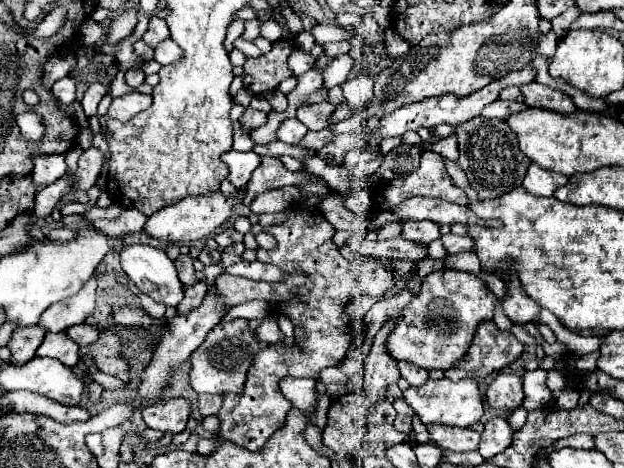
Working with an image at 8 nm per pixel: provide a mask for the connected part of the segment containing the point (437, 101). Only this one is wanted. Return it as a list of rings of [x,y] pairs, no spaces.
[[[526,64],[524,68],[512,70],[512,72],[508,72],[504,78],[500,78],[500,80],[496,80],[496,82],[490,82],[488,86],[484,86],[484,90],[478,90],[476,94],[470,94],[468,98],[456,98],[454,94],[444,94],[444,96],[428,98],[428,100],[424,100],[424,102],[408,104],[408,106],[396,110],[396,112],[388,114],[388,118],[380,118],[378,136],[376,136],[374,140],[370,140],[370,144],[372,144],[372,146],[378,146],[382,138],[388,138],[388,136],[402,136],[404,132],[408,132],[408,130],[418,130],[418,128],[422,128],[422,126],[424,126],[424,128],[434,128],[434,126],[442,124],[442,122],[458,126],[458,124],[462,124],[462,122],[466,122],[466,120],[476,118],[476,116],[482,112],[482,108],[484,108],[486,104],[494,102],[494,100],[498,98],[500,90],[504,90],[506,86],[522,86],[524,82],[532,82],[534,78],[536,78],[534,66],[532,66],[532,64]]]

